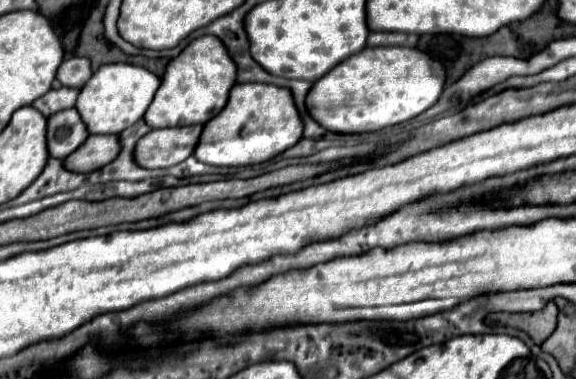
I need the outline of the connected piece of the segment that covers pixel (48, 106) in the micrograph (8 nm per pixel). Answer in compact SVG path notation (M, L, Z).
M61 86L61 88L49 90L49 92L47 92L45 96L41 96L41 100L37 100L37 104L33 104L33 106L35 106L41 114L51 116L53 112L61 112L61 110L67 110L67 108L75 108L77 96L79 96L79 88Z

